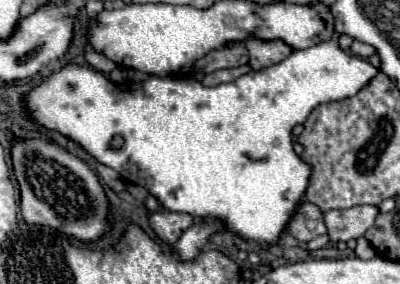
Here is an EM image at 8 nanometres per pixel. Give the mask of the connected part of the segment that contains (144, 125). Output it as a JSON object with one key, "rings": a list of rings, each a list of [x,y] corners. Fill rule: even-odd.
{"rings":[[[335,32],[331,36],[331,40],[327,42],[319,42],[311,48],[305,48],[305,50],[293,50],[289,58],[285,58],[283,62],[279,64],[273,64],[269,68],[261,68],[261,70],[251,70],[243,76],[239,76],[235,82],[227,82],[227,84],[219,84],[219,86],[203,86],[199,80],[195,78],[173,78],[173,76],[167,76],[167,78],[159,78],[159,76],[151,76],[147,80],[147,86],[145,84],[113,84],[109,78],[105,78],[99,70],[91,68],[91,66],[79,66],[79,64],[67,64],[59,70],[53,70],[49,72],[41,84],[37,84],[35,88],[31,88],[27,94],[25,94],[25,112],[27,116],[31,118],[31,122],[47,128],[47,130],[53,130],[53,132],[59,132],[63,134],[65,138],[71,138],[73,142],[77,142],[87,154],[91,154],[97,162],[117,170],[123,174],[125,182],[131,182],[131,184],[139,184],[139,186],[145,186],[167,210],[171,212],[187,212],[191,214],[193,218],[211,218],[211,220],[223,220],[225,228],[245,240],[253,240],[253,242],[259,242],[259,244],[277,244],[283,230],[287,228],[291,216],[295,214],[307,186],[309,186],[309,178],[311,178],[311,166],[295,154],[293,146],[291,146],[291,130],[297,122],[305,122],[305,118],[309,116],[309,112],[317,106],[317,104],[323,104],[323,102],[333,102],[333,100],[343,100],[343,98],[349,98],[353,94],[357,94],[379,70],[375,66],[371,66],[367,60],[359,58],[359,56],[351,56],[347,54],[345,50],[341,50],[339,46],[339,34]],[[115,136],[121,136],[123,138],[123,148],[119,150],[113,150],[111,148],[111,140]],[[259,146],[267,150],[267,156],[257,160],[253,156],[249,156],[249,150],[247,148],[255,148]]]}

